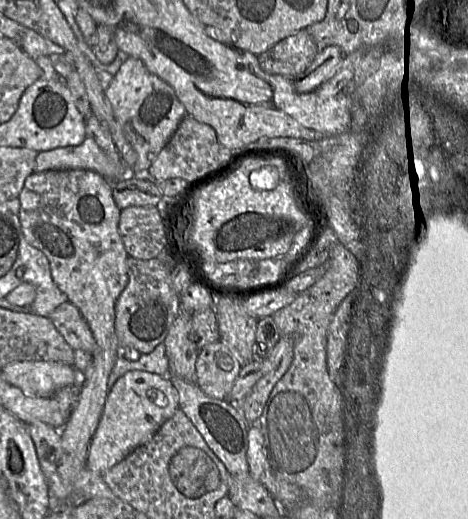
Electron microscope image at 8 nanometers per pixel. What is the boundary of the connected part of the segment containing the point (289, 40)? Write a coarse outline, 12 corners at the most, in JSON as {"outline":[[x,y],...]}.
{"outline":[[301,29],[259,54],[267,73],[293,79],[318,51]]}

